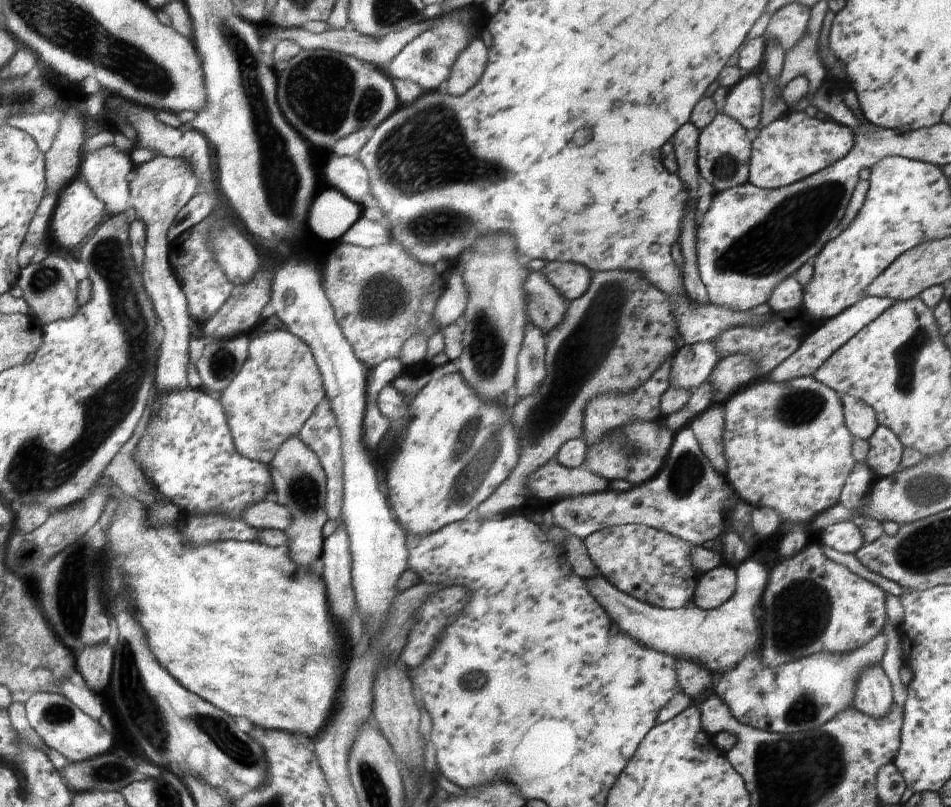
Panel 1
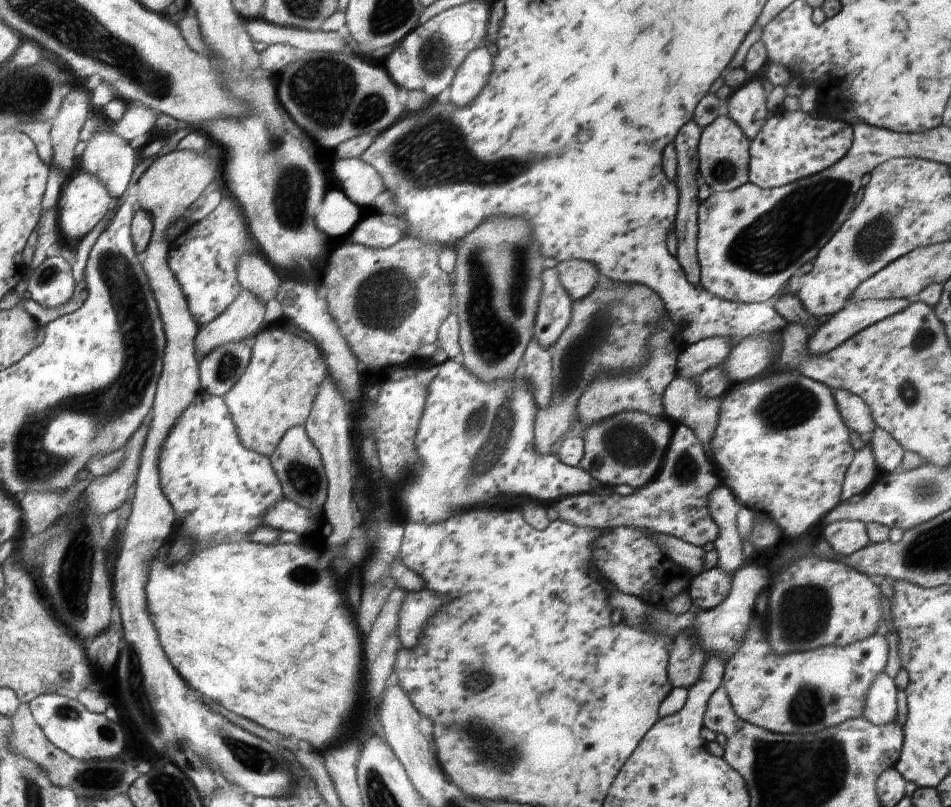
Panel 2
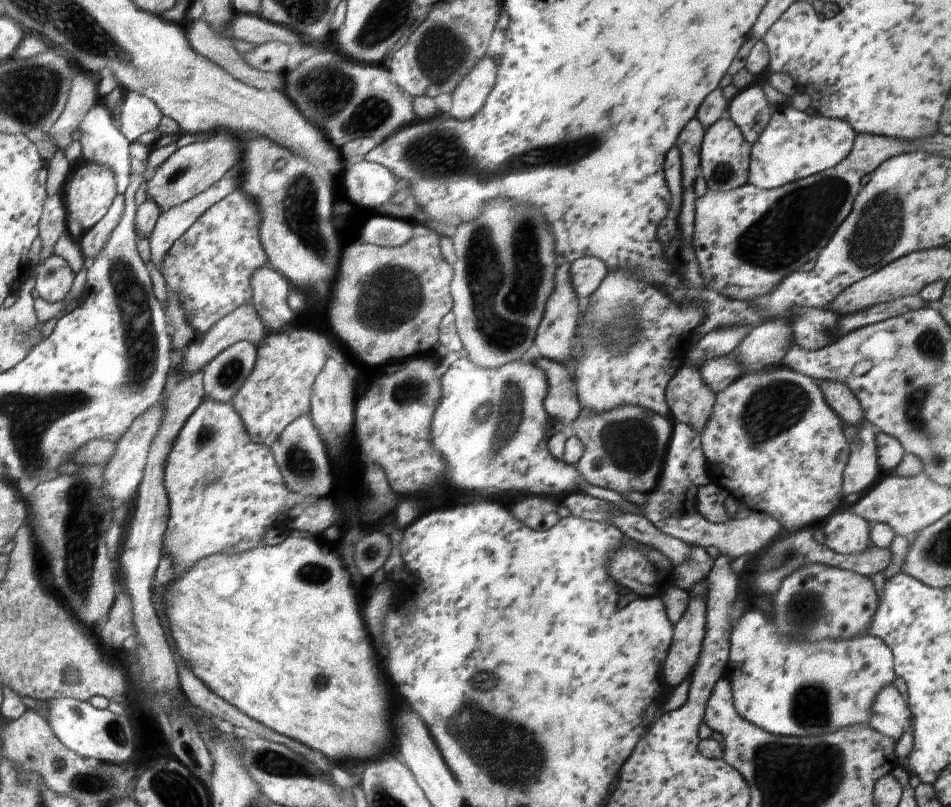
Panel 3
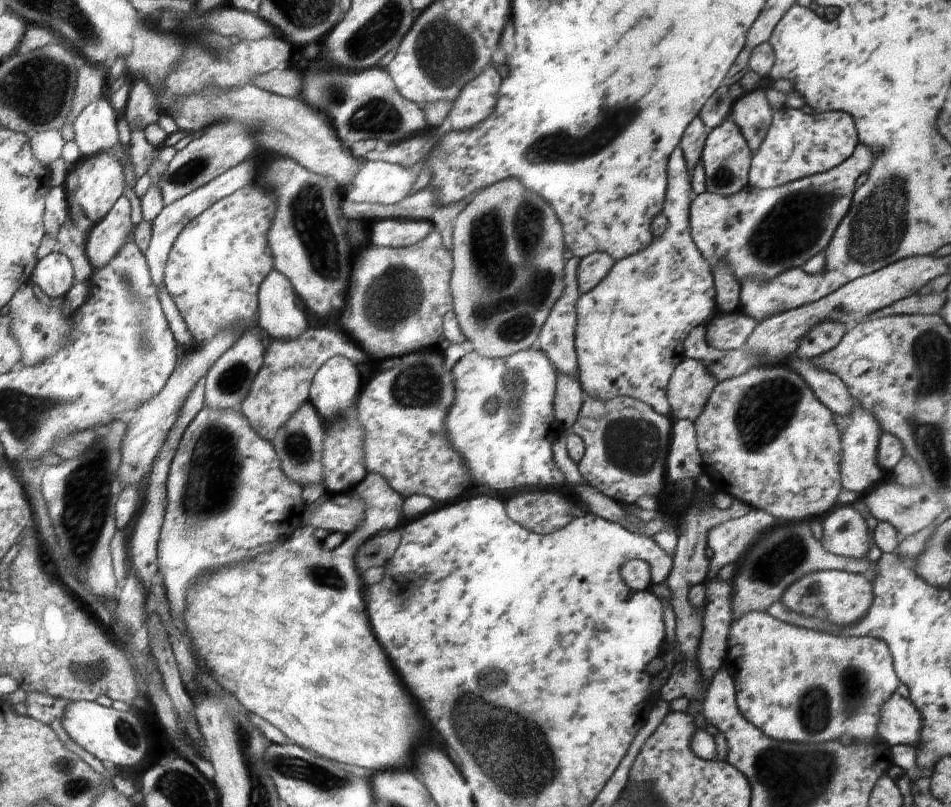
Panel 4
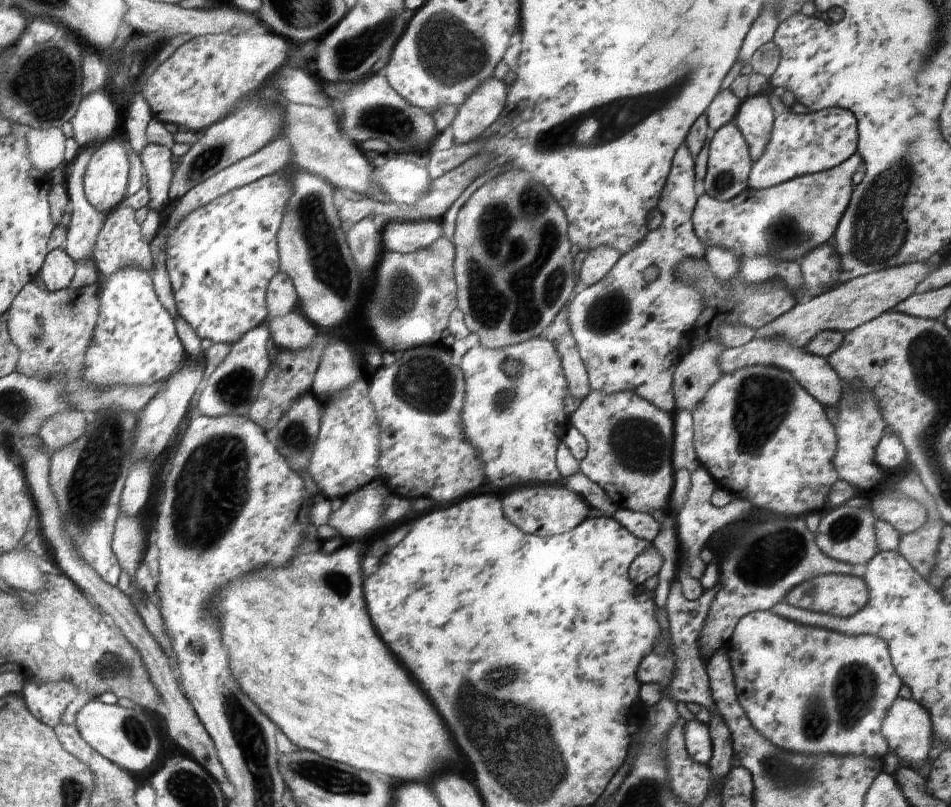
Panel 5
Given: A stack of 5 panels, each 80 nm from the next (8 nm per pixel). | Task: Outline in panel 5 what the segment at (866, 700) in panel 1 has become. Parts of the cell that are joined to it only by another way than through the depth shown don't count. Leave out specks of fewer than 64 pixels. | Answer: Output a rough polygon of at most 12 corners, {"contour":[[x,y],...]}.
{"contour":[[894,700],[881,734],[911,769],[928,762],[930,714],[916,700]]}

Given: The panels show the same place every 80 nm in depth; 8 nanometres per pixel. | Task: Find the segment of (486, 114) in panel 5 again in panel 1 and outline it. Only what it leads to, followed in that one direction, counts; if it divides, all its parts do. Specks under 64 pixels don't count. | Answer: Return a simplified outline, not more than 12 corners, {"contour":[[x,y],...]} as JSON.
{"contour":[[473,38],[452,68],[447,92],[460,96],[480,82],[486,46]]}

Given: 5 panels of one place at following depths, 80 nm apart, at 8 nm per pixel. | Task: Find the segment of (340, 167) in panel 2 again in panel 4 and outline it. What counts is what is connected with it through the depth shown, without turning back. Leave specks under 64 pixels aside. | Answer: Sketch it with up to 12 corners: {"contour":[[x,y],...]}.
{"contour":[[363,159],[352,203],[398,204],[417,178],[412,168]]}

